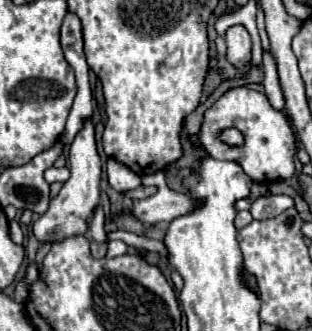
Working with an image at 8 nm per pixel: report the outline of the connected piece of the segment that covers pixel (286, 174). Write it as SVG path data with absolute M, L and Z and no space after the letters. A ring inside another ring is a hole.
M236 87L228 89L206 113L202 121L202 131L198 133L200 145L208 151L210 157L222 159L222 161L236 161L244 173L256 181L256 183L268 183L278 179L290 179L296 171L294 157L296 157L296 145L294 145L294 133L290 125L286 123L286 117L282 111L276 111L270 107L264 93L248 89L248 87ZM226 129L238 129L244 135L242 145L230 147L228 143L220 141L220 133Z

